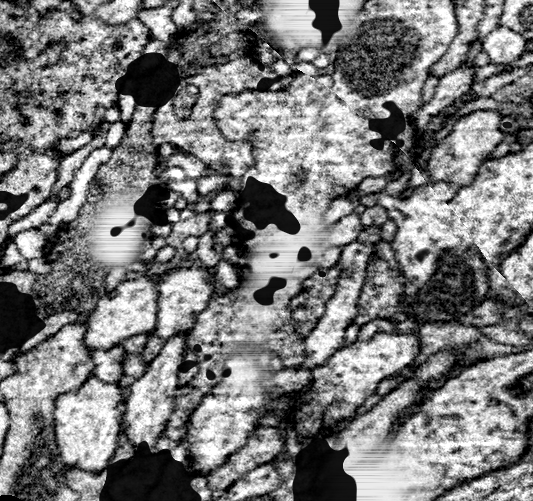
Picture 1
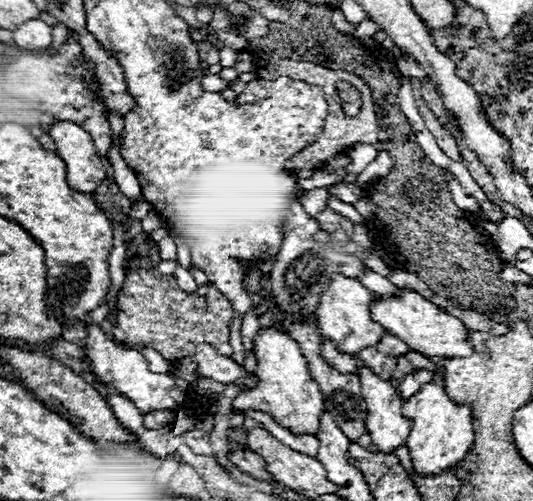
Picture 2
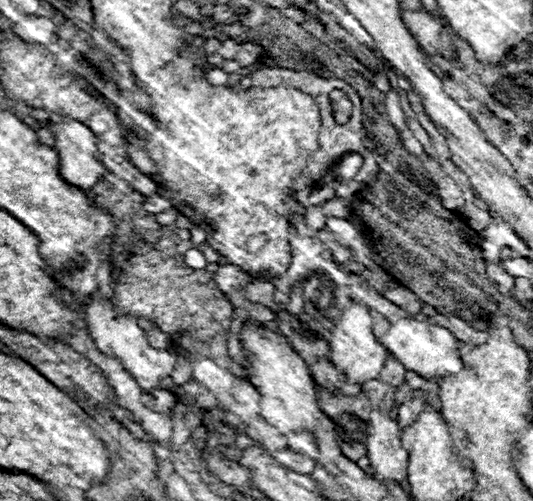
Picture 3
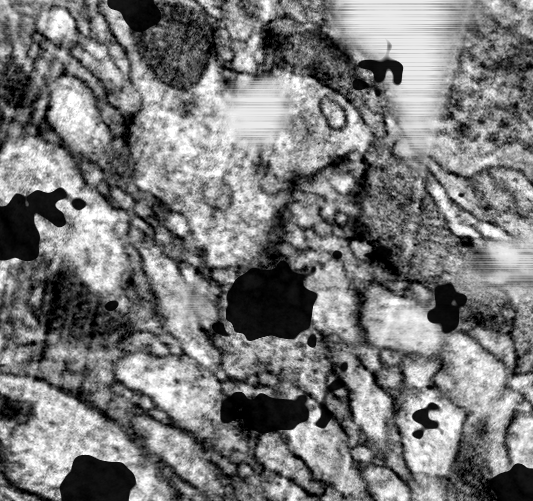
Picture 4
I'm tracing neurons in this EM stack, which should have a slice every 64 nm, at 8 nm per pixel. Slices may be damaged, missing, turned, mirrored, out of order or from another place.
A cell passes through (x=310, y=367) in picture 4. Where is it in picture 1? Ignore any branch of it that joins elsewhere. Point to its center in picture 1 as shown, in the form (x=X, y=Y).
(x=252, y=316)

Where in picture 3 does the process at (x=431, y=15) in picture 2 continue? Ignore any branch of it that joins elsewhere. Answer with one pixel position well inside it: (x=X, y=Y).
(x=428, y=30)

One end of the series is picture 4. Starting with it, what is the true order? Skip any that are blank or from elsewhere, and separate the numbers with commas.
4, 1, 2, 3

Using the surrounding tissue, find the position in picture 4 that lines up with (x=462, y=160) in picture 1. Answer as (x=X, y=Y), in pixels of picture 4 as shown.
(x=81, y=143)

